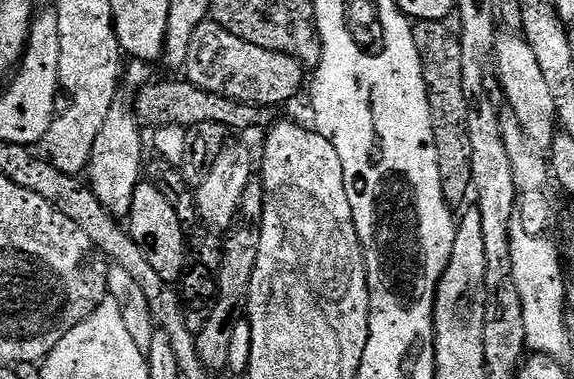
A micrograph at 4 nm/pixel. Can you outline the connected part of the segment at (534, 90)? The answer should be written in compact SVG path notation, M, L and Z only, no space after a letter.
M501 31L496 38L494 65L500 75L500 84L504 87L504 94L508 98L510 110L515 113L522 130L531 138L541 150L552 147L553 140L558 135L558 121L554 97L538 66L538 58L534 58L534 50L528 45L523 35L515 32Z

